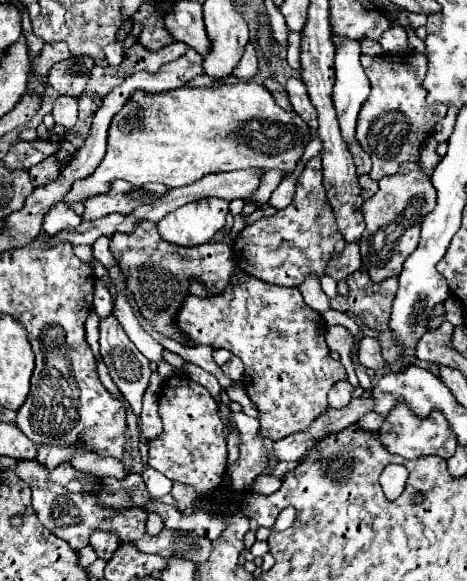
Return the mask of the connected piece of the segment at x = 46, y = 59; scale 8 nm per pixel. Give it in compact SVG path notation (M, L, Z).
M47 43L43 47L43 53L41 57L35 59L35 75L37 77L47 77L49 69L59 63L59 61L65 61L65 59L71 59L71 51L65 43Z

